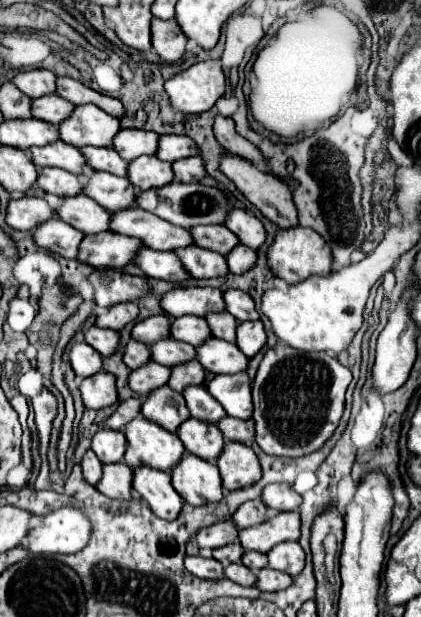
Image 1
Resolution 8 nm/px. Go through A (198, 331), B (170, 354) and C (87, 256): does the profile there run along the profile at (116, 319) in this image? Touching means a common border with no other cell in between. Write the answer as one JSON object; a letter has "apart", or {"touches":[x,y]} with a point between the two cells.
{"A":"apart","B":"apart","C":"apart"}

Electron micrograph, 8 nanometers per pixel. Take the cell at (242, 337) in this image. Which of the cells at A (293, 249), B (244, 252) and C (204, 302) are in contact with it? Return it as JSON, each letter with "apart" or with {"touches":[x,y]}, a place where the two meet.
{"A":"apart","B":"apart","C":"apart"}

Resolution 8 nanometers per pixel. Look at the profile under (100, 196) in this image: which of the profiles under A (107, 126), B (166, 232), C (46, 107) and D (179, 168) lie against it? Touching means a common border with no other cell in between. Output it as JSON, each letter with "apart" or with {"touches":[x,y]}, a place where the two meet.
{"A":"apart","B":{"touches":[121,208]},"C":"apart","D":"apart"}

